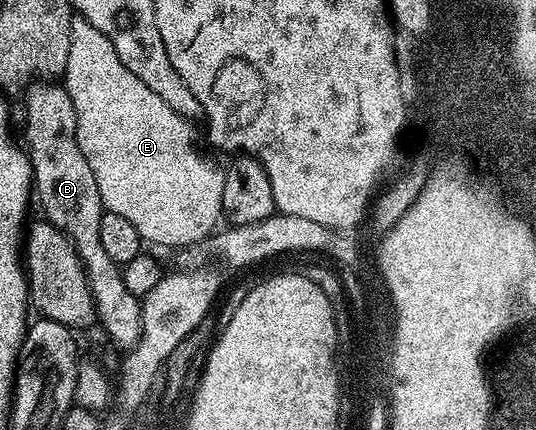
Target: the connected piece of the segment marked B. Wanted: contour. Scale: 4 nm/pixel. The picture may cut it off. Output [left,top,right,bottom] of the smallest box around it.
[25,82,142,350]

